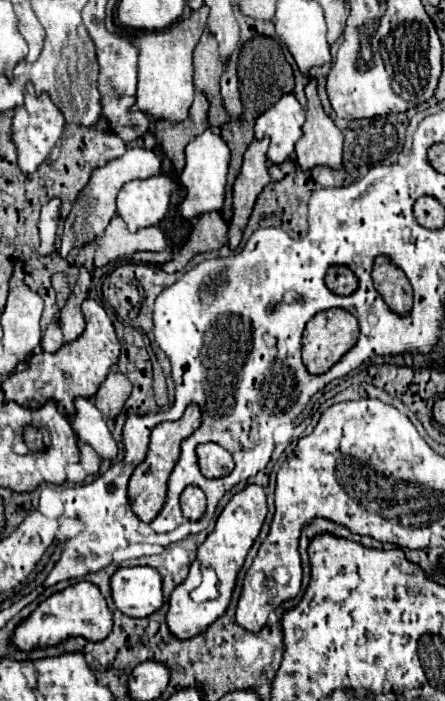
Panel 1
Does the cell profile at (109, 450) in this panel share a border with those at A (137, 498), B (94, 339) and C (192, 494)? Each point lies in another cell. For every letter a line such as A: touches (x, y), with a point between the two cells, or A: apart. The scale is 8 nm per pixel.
A: apart
B: touches (74, 405)
C: apart

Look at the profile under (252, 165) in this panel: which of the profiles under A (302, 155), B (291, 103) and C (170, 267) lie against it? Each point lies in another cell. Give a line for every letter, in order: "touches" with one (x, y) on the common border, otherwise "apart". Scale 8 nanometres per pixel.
A: apart
B: touches (267, 148)
C: touches (227, 234)

